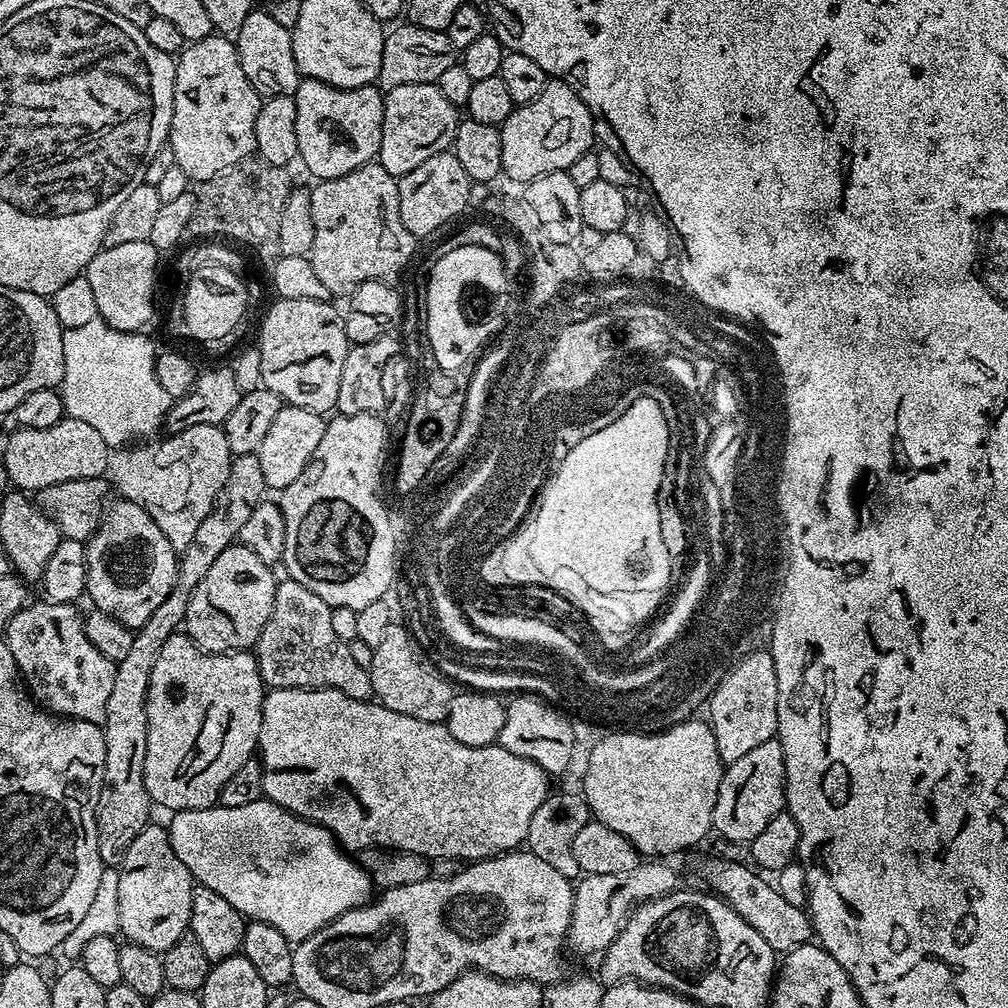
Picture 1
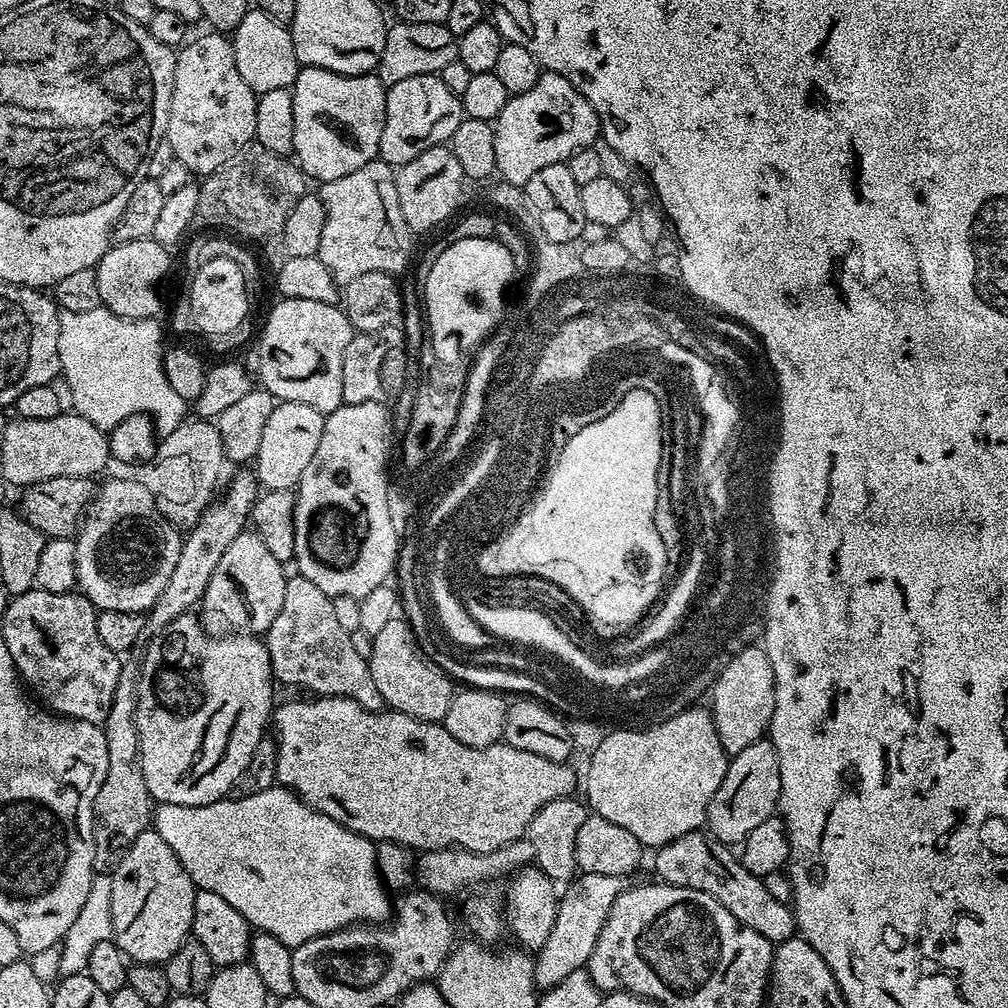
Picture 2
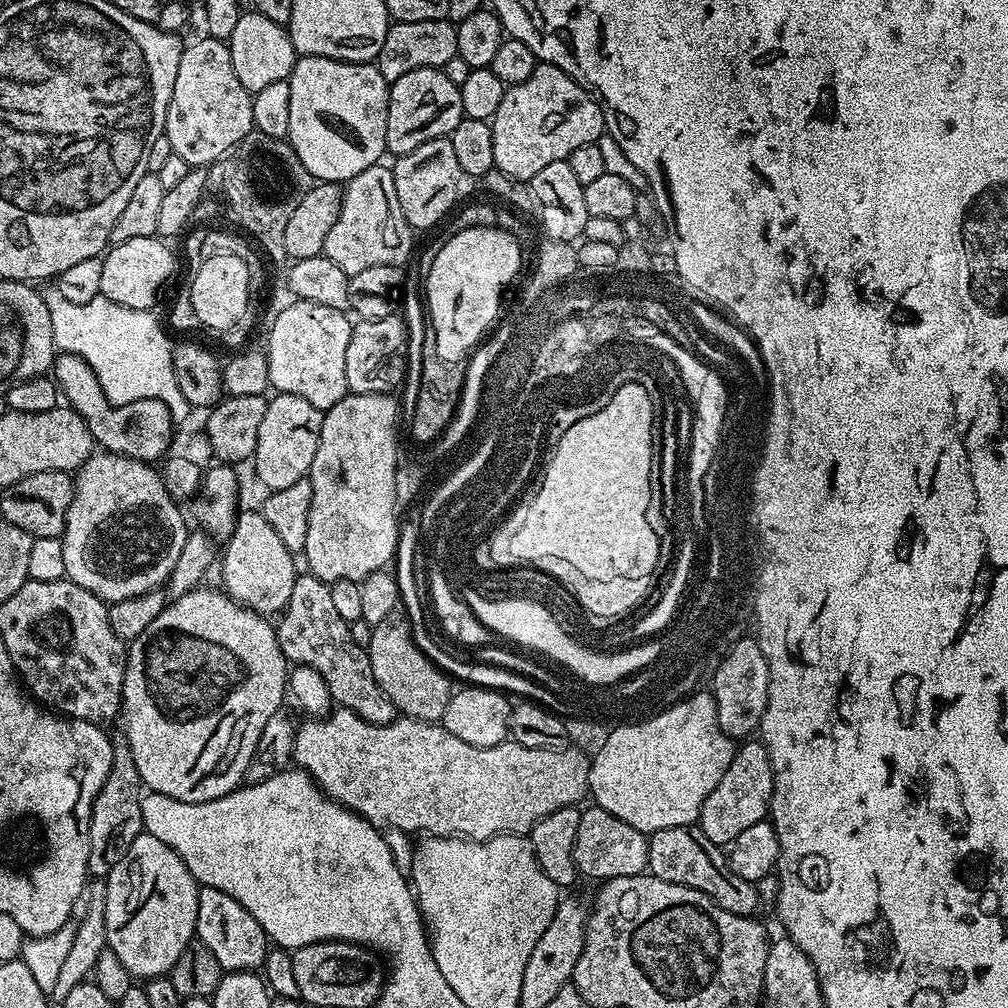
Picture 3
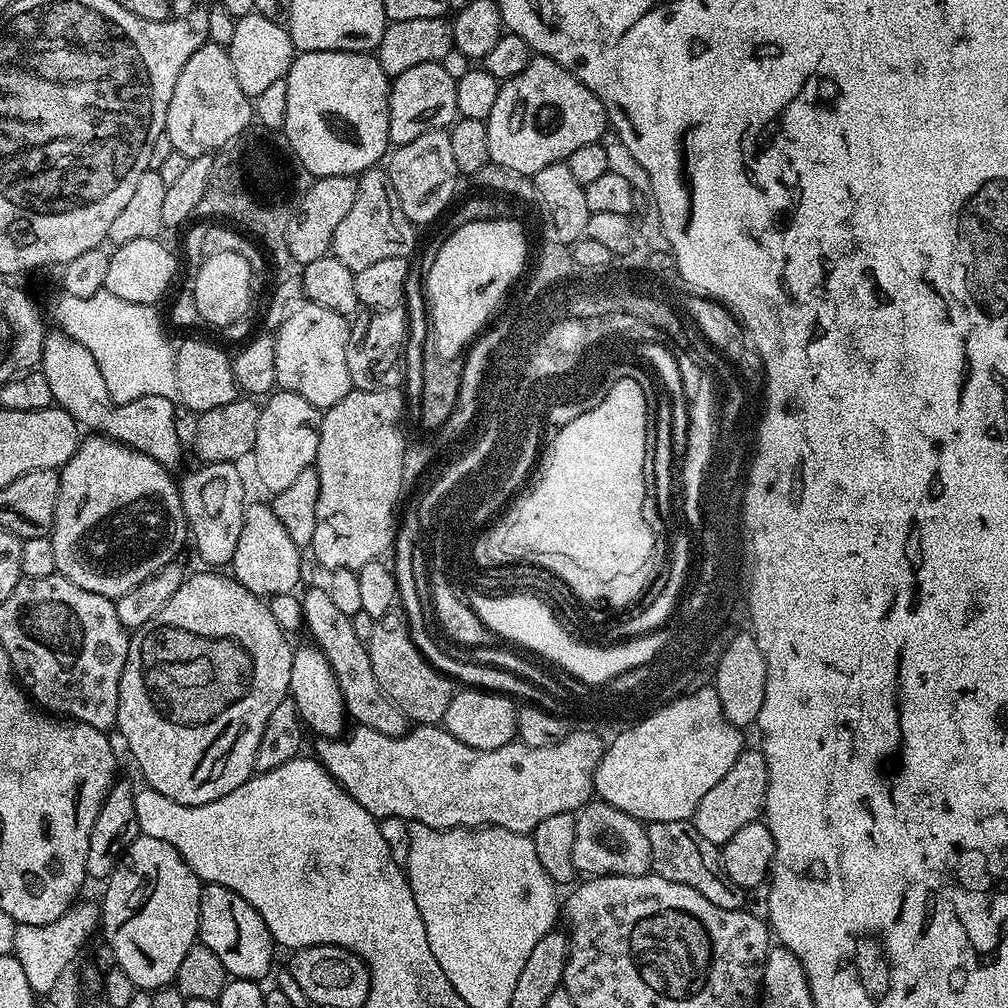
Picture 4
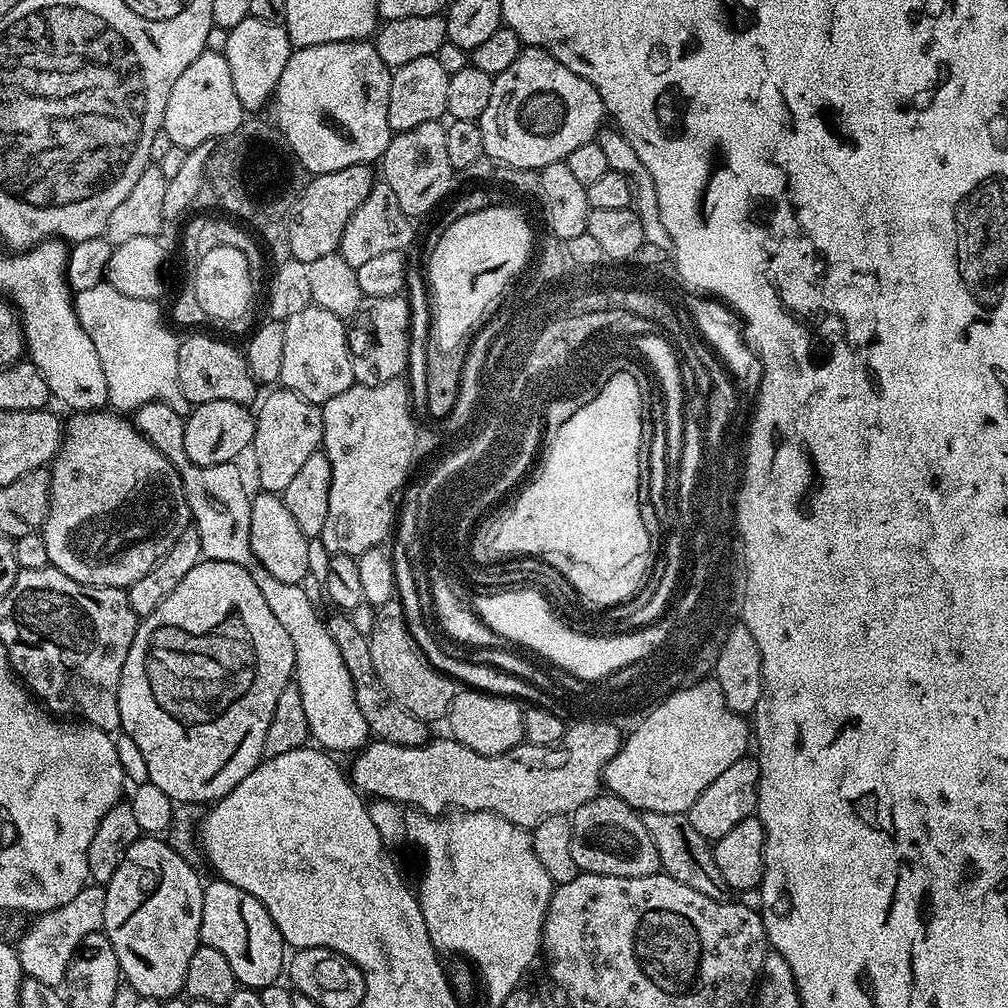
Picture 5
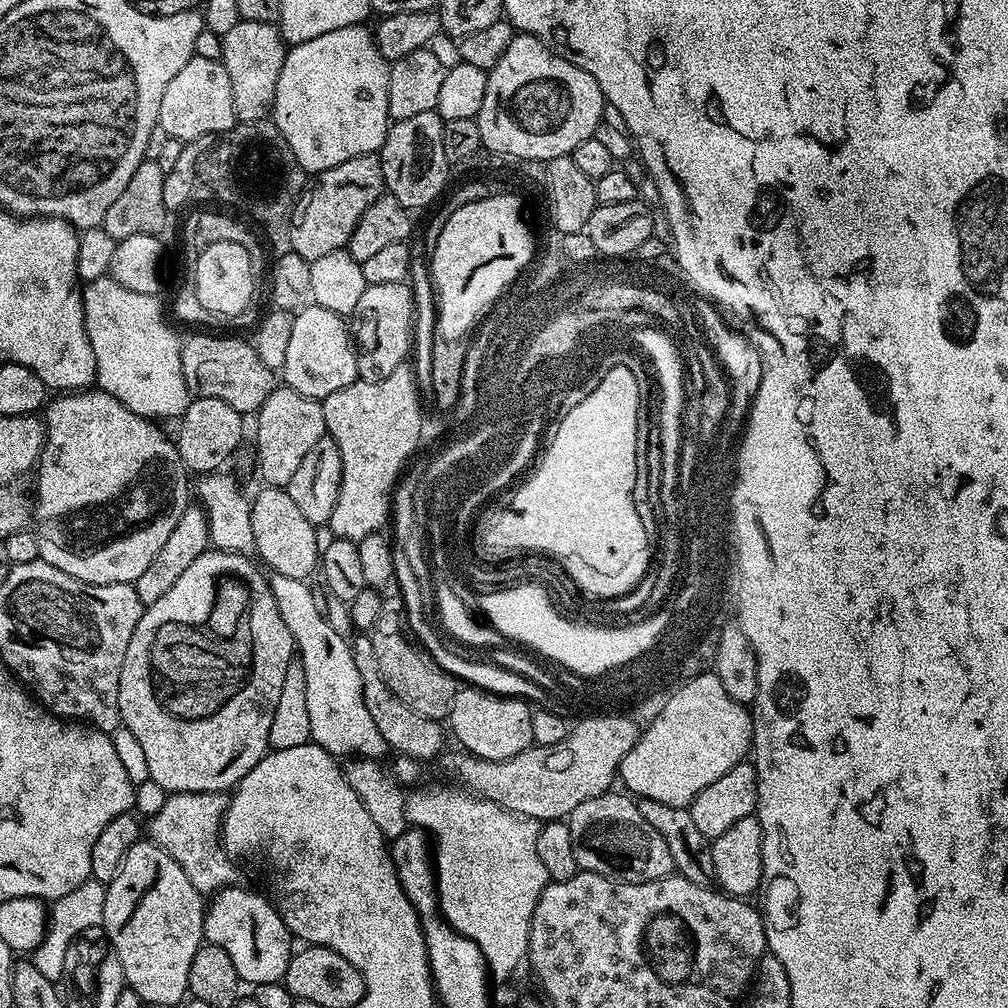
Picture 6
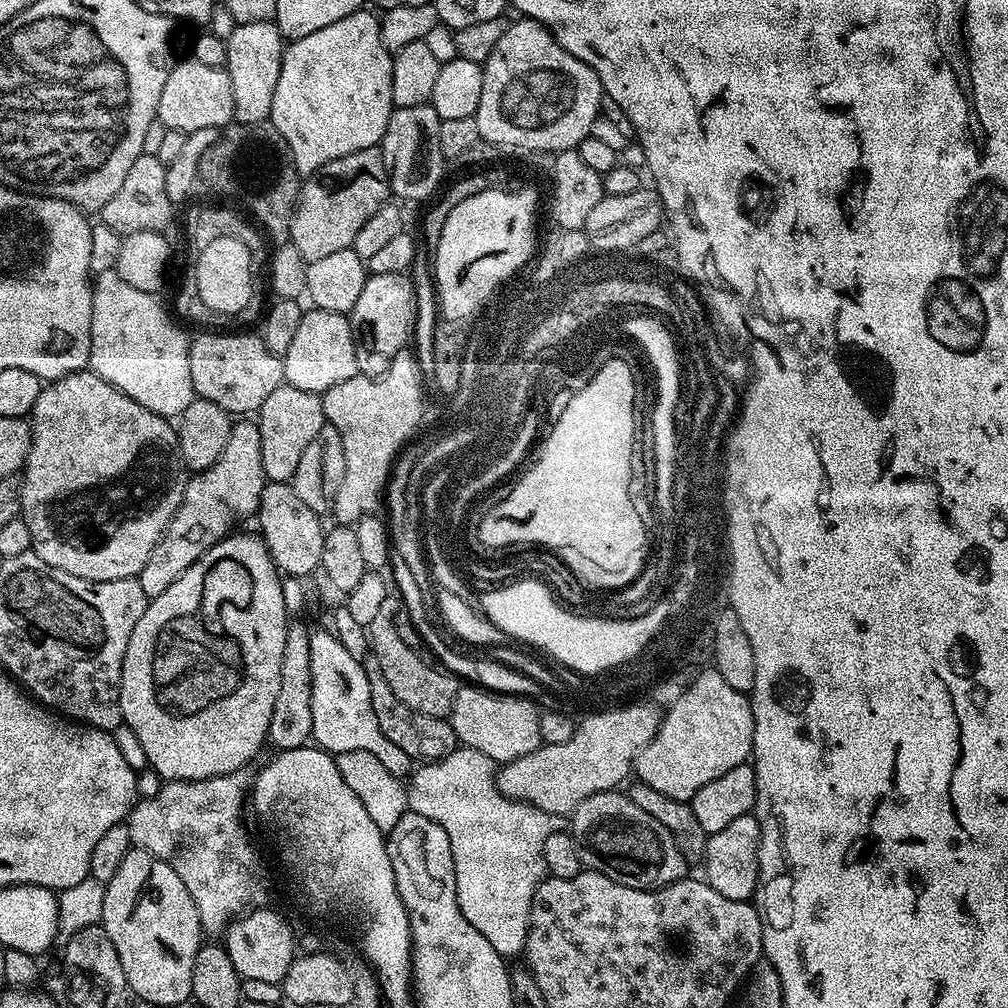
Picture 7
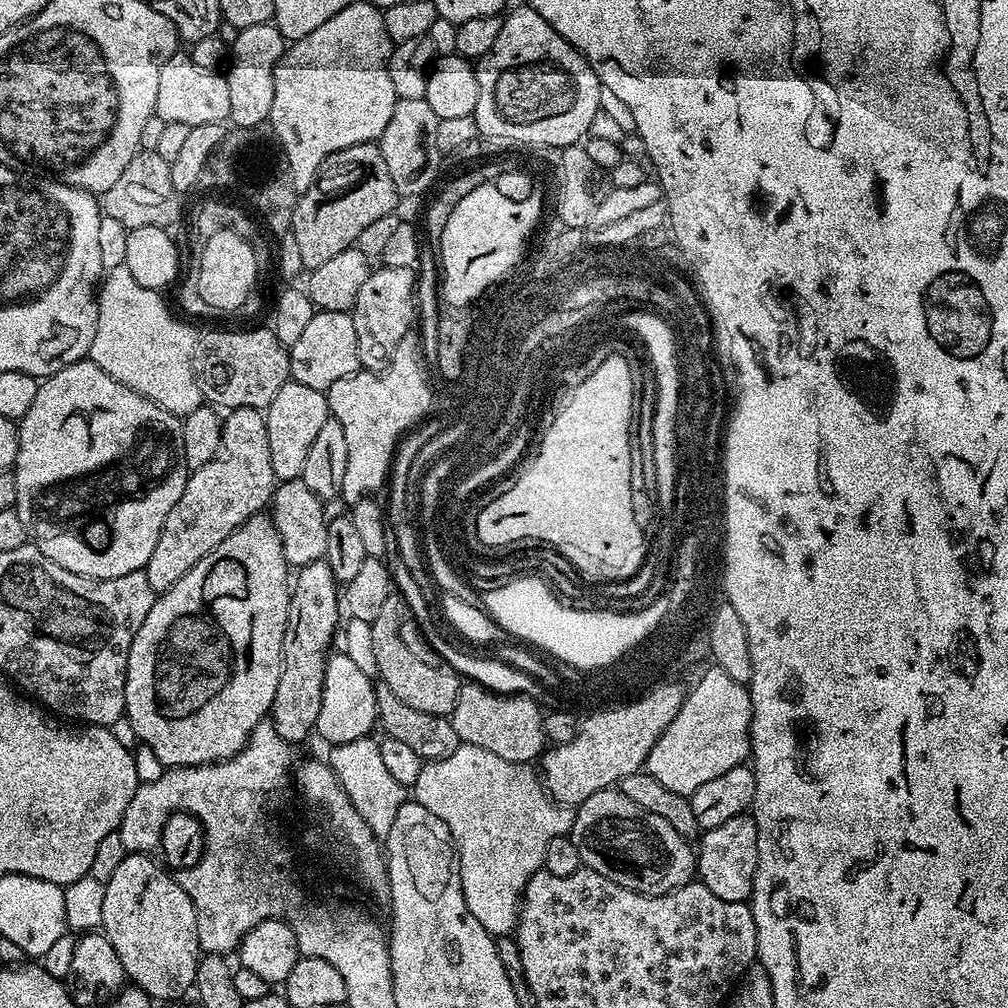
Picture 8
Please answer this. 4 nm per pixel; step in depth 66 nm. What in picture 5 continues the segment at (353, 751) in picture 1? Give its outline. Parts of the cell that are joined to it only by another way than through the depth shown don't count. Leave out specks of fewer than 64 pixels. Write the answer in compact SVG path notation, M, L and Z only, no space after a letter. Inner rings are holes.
M604 722L595 725L589 723L588 726L568 726L564 729L564 737L561 738L557 744L551 744L550 746L534 746L533 744L525 742L497 756L483 756L474 750L470 750L470 746L462 746L457 740L451 738L445 738L445 740L436 740L436 738L432 738L429 739L427 744L419 744L418 746L398 746L397 744L388 744L384 740L373 739L355 753L354 759L356 759L356 761L352 764L352 772L350 768L350 779L365 797L378 800L393 800L396 804L405 805L409 809L418 812L425 812L428 816L438 816L447 813L449 810L459 810L461 812L493 812L502 818L506 818L510 823L517 824L519 828L531 830L536 827L538 822L542 822L551 816L568 816L576 812L578 806L582 806L586 802L593 800L596 796L601 795L604 771L610 762L610 758L614 758L614 754L618 754L621 743L622 733L618 730L614 730L612 726L605 728Z

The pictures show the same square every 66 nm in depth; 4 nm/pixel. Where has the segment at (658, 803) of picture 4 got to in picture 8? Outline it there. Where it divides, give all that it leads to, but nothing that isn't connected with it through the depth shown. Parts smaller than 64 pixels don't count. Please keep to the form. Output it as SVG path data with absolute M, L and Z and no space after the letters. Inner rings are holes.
M711 666L688 690L682 710L654 742L646 770L674 794L692 797L705 782L744 764L752 751L752 696L745 685L734 682L726 670Z

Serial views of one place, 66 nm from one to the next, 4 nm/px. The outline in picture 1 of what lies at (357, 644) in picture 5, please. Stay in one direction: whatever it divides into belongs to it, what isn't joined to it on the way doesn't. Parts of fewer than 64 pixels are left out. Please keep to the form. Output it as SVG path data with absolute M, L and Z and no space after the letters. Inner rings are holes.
M287 578L281 579L276 585L274 594L274 610L260 631L260 637L254 645L256 665L260 677L269 689L273 688L333 688L355 700L372 700L372 683L368 677L368 669L354 662L348 649L348 641L334 634L334 626L330 623L331 606L322 602L314 590L306 590L302 582L294 582Z

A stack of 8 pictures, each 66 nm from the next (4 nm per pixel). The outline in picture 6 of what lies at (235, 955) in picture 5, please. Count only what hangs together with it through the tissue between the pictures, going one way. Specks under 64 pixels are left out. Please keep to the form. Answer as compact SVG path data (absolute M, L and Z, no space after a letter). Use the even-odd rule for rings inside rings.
M240 887L221 888L211 897L204 914L204 940L207 943L222 946L222 950L230 954L230 962L234 962L234 970L238 970L240 979L245 985L281 983L288 969L288 963L294 955L294 947L292 948L294 937L281 918L275 903L267 895L259 896L248 888Z

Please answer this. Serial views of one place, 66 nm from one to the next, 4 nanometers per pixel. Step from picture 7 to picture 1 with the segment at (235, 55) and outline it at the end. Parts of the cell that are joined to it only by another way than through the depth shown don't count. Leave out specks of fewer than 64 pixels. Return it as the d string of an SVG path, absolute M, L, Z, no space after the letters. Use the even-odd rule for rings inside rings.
M254 10L246 18L246 22L242 22L239 32L235 33L234 43L238 50L238 58L242 62L242 70L246 73L246 78L250 78L250 86L254 86L254 90L259 96L262 98L276 98L272 96L295 97L302 77L294 62L294 46L289 28L274 22L274 18L270 18L267 10Z

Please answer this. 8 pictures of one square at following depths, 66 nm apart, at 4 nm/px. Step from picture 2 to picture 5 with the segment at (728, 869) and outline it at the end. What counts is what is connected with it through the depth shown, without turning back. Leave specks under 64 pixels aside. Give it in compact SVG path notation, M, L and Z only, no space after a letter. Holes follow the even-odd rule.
M645 812L643 817L646 834L654 838L654 850L658 850L664 874L682 882L682 886L690 886L690 890L698 890L698 894L706 894L706 898L729 899L729 886L722 878L722 870L718 870L718 862L714 862L713 845L690 826L687 815Z

